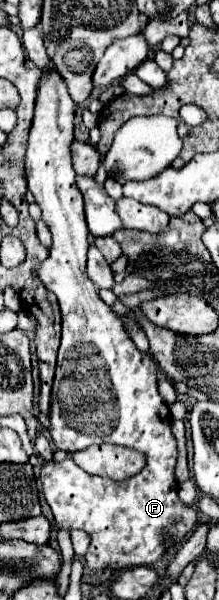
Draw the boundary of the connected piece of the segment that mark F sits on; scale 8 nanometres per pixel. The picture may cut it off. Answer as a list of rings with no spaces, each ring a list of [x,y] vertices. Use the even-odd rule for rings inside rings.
[[[53,64],[45,68],[37,86],[37,102],[35,102],[35,118],[29,134],[27,154],[25,154],[25,174],[29,190],[35,196],[43,216],[41,220],[49,226],[53,234],[53,244],[49,250],[49,258],[37,268],[41,282],[57,296],[63,320],[63,334],[57,358],[57,372],[53,382],[53,400],[51,400],[51,438],[59,450],[69,454],[79,452],[91,444],[117,444],[139,450],[145,454],[145,466],[139,474],[123,480],[113,482],[109,478],[99,478],[83,472],[73,460],[63,462],[49,462],[41,470],[43,482],[43,496],[53,510],[55,522],[59,528],[75,530],[81,528],[91,534],[91,546],[85,554],[85,562],[91,570],[111,568],[123,570],[133,566],[149,566],[157,562],[165,554],[161,532],[169,530],[175,542],[181,542],[191,528],[197,524],[197,512],[191,506],[181,504],[177,498],[177,482],[173,476],[175,460],[177,460],[177,442],[171,434],[171,414],[167,404],[157,392],[157,364],[149,354],[137,350],[133,340],[123,330],[123,322],[119,316],[107,306],[99,294],[95,284],[89,280],[85,272],[87,262],[87,248],[89,248],[89,228],[85,222],[85,208],[83,208],[83,194],[75,182],[75,170],[71,162],[71,142],[73,138],[73,124],[75,120],[75,102],[67,92],[67,84],[57,72]],[[93,430],[111,430],[105,436],[97,436]]]

